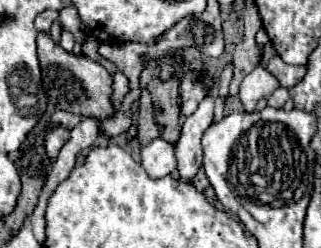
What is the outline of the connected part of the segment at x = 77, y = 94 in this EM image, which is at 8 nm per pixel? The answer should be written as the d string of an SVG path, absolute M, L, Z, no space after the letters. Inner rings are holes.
M38 33L38 59L48 103L52 103L56 109L92 117L98 121L116 115L112 103L112 77L100 63L94 63L88 57L74 57L72 53L66 53L46 33Z

